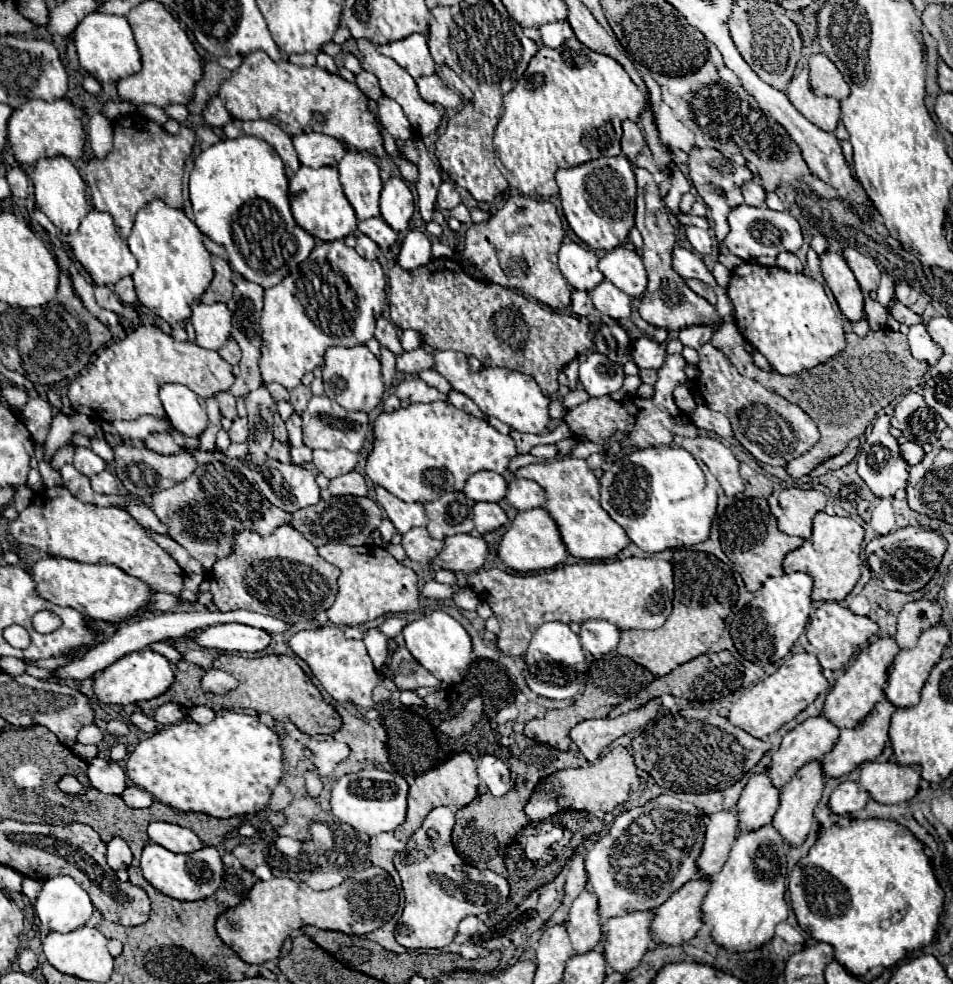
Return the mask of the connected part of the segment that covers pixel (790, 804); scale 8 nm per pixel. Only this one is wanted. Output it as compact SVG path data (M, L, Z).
M808 762L806 766L802 766L794 778L782 788L780 792L780 806L774 814L774 820L772 820L772 826L776 828L776 832L784 838L784 844L790 846L790 848L798 848L804 844L806 836L808 836L808 830L810 830L810 824L812 824L812 812L816 808L816 804L820 802L820 796L822 796L822 788L824 788L824 774L822 774L822 766L820 762Z

